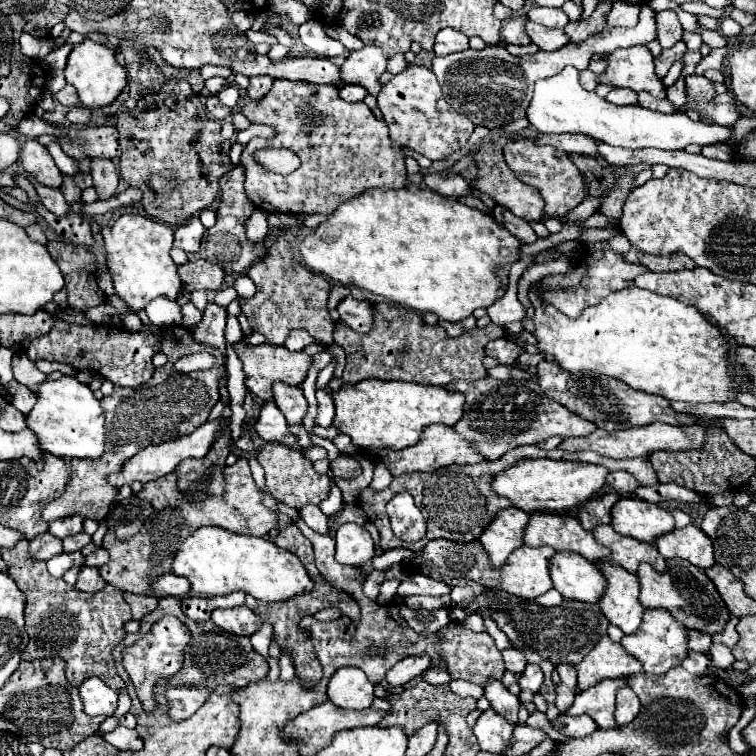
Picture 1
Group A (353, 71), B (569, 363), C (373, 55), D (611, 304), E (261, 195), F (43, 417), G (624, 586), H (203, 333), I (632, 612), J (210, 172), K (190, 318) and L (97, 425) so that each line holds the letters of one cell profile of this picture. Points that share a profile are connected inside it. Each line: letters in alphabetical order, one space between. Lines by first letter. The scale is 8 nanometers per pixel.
A C
B D
E
F L
G I
H
J
K

